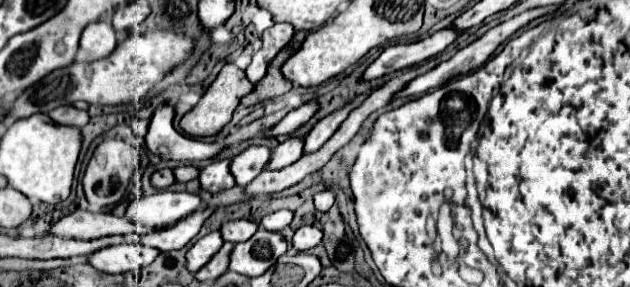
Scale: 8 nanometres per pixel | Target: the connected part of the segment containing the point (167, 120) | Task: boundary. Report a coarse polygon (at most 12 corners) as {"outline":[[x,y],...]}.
{"outline":[[161,105],[149,125],[147,149],[161,159],[203,161],[225,145],[189,139]]}

